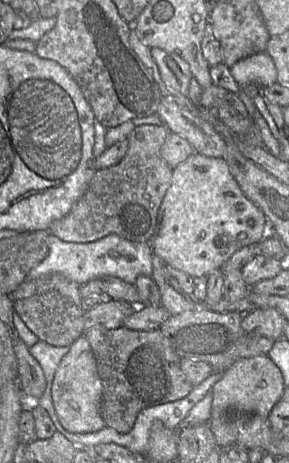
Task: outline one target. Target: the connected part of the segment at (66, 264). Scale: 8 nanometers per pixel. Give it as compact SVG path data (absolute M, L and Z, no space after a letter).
M49 233L47 244L48 255L30 271L26 280L34 280L44 275L58 273L79 285L104 276L117 277L135 285L138 276L152 276L153 273L153 251L149 242L132 242L117 234L110 234L93 242L75 243L62 241Z

